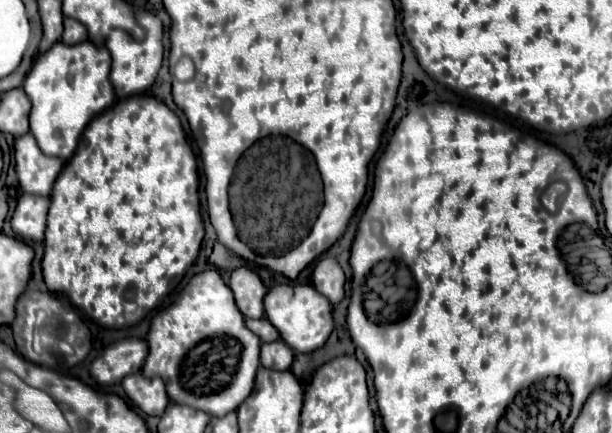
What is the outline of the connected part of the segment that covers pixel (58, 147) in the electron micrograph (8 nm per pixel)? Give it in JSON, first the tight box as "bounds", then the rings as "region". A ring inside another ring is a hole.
{"bounds":[23,41,115,159],"region":[[[59,41],[47,53],[35,59],[33,69],[23,81],[23,89],[33,103],[29,117],[31,133],[35,135],[45,155],[69,159],[75,153],[77,141],[89,121],[115,103],[113,85],[109,81],[109,67],[109,51],[105,47],[93,45],[91,41],[83,41],[73,47]]]}

